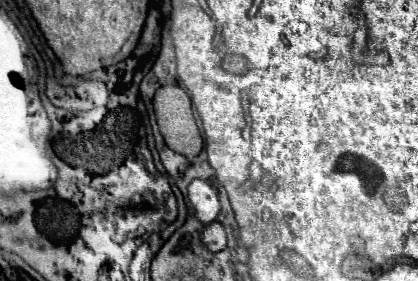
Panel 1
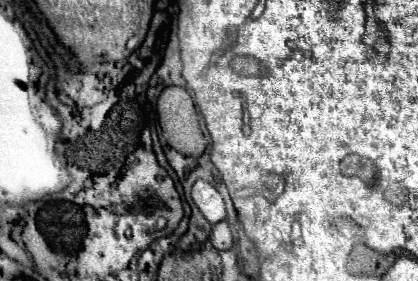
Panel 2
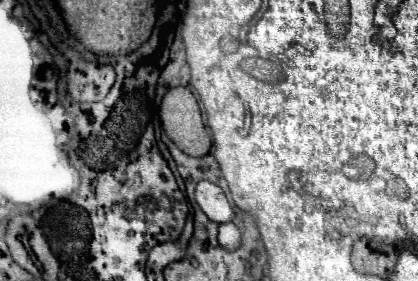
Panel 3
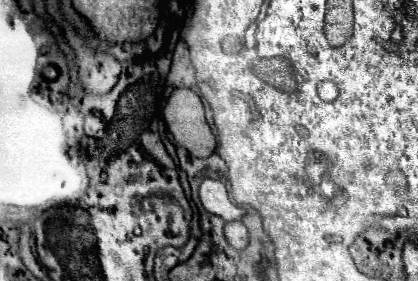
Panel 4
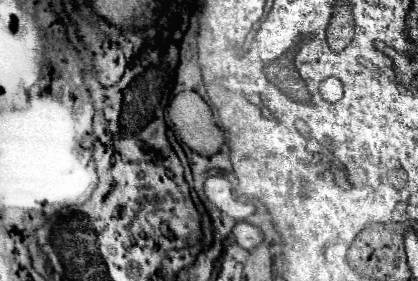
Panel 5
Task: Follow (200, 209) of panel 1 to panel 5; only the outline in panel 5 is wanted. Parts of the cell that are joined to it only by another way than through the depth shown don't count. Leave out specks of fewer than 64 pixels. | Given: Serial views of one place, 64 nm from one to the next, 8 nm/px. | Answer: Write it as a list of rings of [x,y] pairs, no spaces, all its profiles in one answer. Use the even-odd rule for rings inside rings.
[[[212,176],[204,182],[204,192],[206,192],[206,200],[218,208],[220,212],[224,212],[226,216],[232,216],[234,220],[244,220],[250,214],[254,214],[254,206],[236,198],[232,194],[230,182],[224,176]]]

